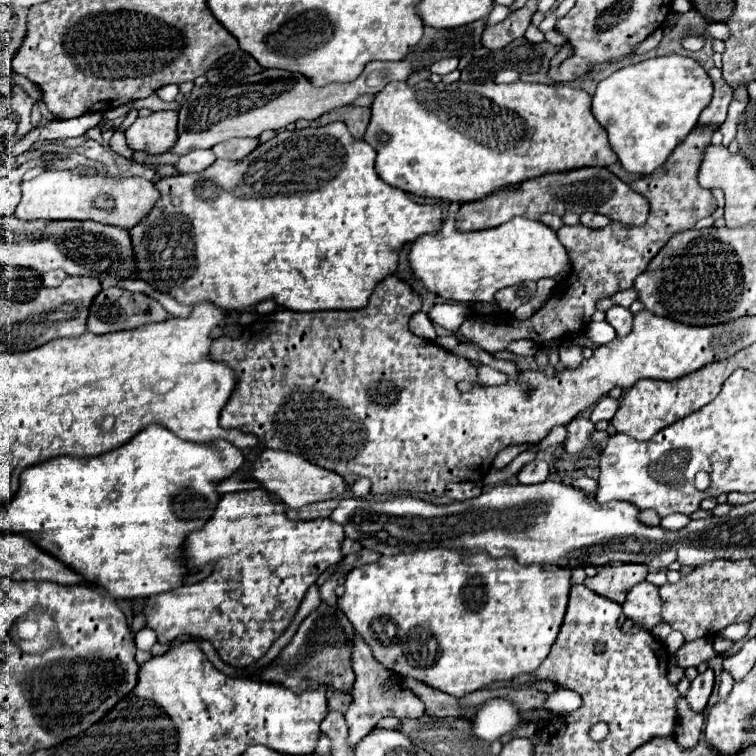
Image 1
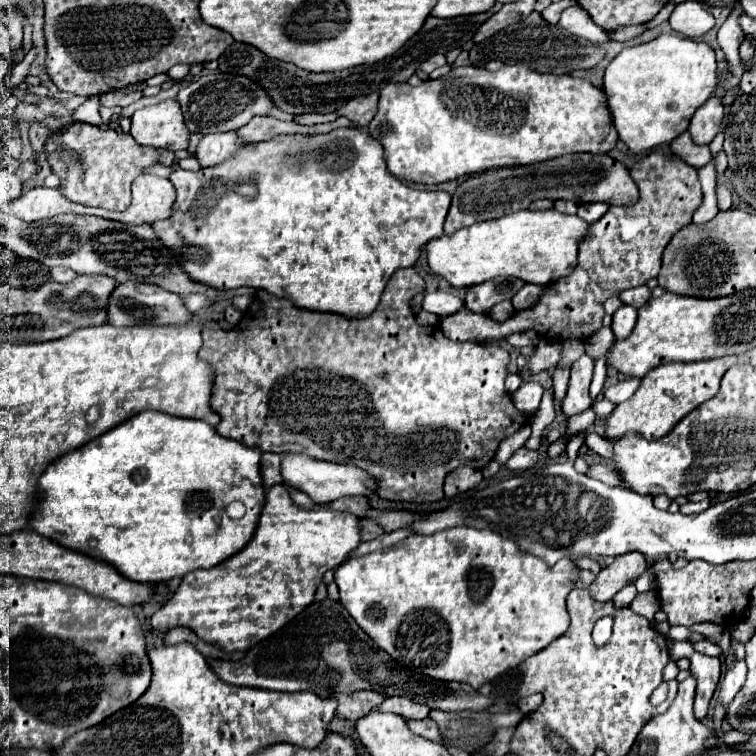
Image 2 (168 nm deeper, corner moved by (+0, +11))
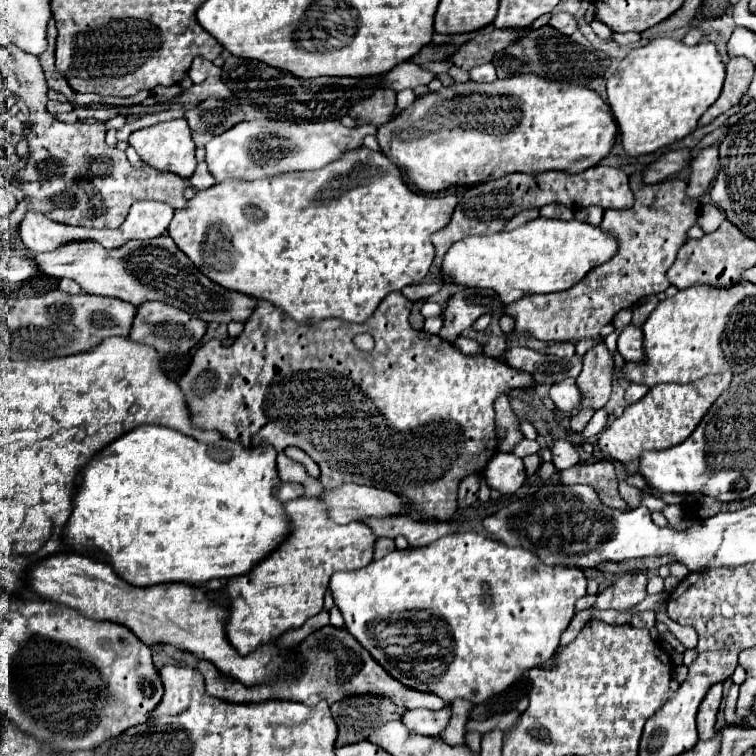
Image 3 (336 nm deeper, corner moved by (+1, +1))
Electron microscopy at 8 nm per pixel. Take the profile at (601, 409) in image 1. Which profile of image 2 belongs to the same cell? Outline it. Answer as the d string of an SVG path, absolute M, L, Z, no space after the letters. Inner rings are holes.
M628 378L628 380L622 380L618 382L616 386L610 386L606 392L604 392L604 398L614 402L614 404L620 404L624 400L628 400L640 386L640 378Z

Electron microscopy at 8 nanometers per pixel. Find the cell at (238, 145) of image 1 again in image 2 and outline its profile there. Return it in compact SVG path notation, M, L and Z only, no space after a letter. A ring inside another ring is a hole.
M258 116L250 124L238 130L238 134L248 142L262 142L278 134L294 134L294 132L308 132L308 130L304 130L304 126L298 126L294 122L282 122L270 116Z

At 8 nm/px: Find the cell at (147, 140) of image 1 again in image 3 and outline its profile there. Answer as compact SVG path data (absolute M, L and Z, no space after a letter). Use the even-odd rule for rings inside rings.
M169 120L169 122L159 122L149 128L141 128L129 136L129 144L137 150L139 158L147 162L149 166L165 172L179 174L183 178L189 178L191 172L195 172L195 146L191 140L191 130L187 126L187 120Z

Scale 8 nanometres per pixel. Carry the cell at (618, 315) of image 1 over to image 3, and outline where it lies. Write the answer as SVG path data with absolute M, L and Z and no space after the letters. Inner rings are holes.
M627 324L617 338L617 350L625 360L631 362L641 362L639 358L643 358L643 332L641 328Z

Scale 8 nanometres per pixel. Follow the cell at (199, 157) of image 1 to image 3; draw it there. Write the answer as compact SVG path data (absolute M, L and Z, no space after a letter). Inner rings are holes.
M251 120L233 126L231 130L213 136L205 146L207 166L217 182L223 180L257 180L265 176L275 176L281 172L295 170L319 170L325 164L337 160L345 150L363 144L367 134L375 134L375 126L345 128L339 120L327 122L279 122L279 120Z

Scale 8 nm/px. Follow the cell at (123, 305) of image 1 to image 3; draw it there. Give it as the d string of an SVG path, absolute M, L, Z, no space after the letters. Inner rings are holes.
M143 302L143 306L137 306L129 338L139 344L147 344L157 348L165 354L185 354L189 348L193 348L205 334L207 324L175 306L163 304L163 302Z

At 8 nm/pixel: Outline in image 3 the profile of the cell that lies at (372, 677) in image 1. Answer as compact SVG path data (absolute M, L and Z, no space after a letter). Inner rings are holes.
M443 708L443 710L407 710L401 718L401 722L411 730L411 732L419 732L425 736L439 736L441 730L445 728L447 720L451 716L451 708Z

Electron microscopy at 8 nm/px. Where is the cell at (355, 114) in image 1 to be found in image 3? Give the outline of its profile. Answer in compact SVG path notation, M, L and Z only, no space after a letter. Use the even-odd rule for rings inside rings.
M377 90L369 100L357 104L351 108L349 116L361 126L361 124L373 124L381 126L385 124L395 110L395 94L393 90Z

